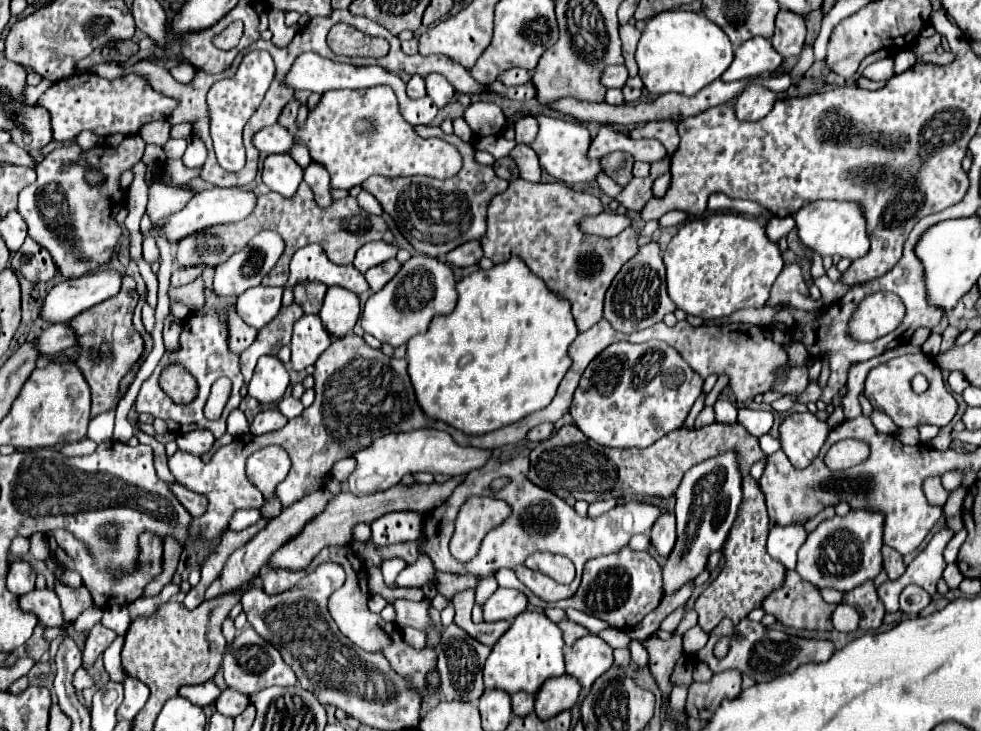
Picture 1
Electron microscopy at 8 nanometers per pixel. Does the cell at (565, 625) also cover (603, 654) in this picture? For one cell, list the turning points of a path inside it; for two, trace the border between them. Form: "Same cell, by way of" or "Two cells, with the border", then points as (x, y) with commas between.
Two cells, with the border (565, 646), (572, 646), (577, 640), (579, 640), (579, 638), (584, 638), (585, 636), (587, 636), (587, 634), (590, 633)

